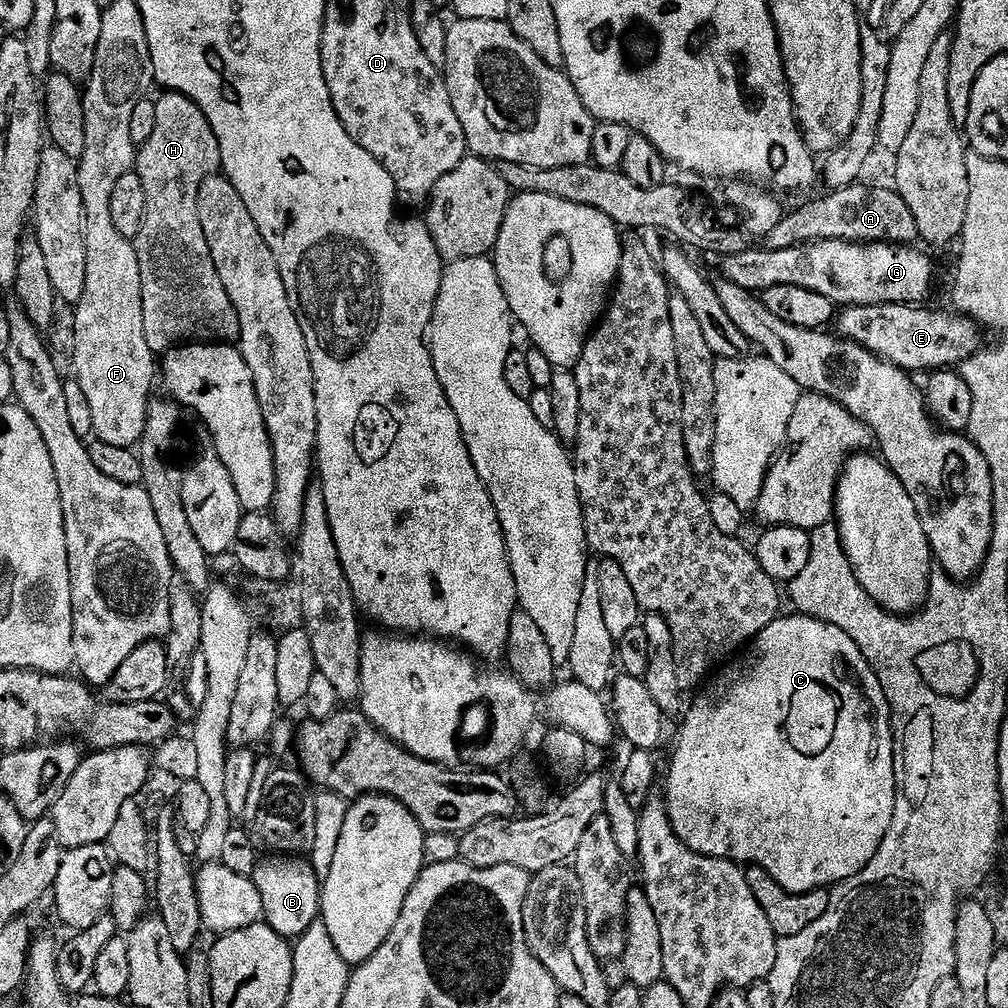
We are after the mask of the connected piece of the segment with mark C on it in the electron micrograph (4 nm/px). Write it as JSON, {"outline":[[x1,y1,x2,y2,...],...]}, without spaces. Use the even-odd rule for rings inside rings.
{"outline":[[781,615,756,637,756,661,749,672,744,668,736,668,729,676,718,677,695,697,697,700,693,702,692,709,683,713,684,725,680,728,672,761,668,764,668,781,665,784,663,781,662,784,662,799,668,808,674,834,683,844,690,846,690,850,703,856,766,870,766,874,770,874,770,878,774,878,774,882,778,882,778,886,788,892,809,892,815,888,827,889,843,880,854,878,854,874,861,872,870,858,874,858,894,818,896,771,892,745,892,711,888,708,888,699,874,670,866,658,862,658,862,650,854,646,854,638,838,630,838,626,830,626,815,620,813,616,791,615]]}

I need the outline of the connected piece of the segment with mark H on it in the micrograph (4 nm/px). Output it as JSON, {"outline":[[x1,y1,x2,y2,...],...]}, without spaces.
{"outline":[[181,92,163,93,164,97,156,100,158,119,154,125,154,134,150,142,139,145,134,171,142,178,142,186,146,186,146,218,142,222,142,230,138,230,134,241,138,254,138,266,142,270,142,318,146,330,146,342,150,350,157,354,169,352,172,348,179,348,181,344,189,342,236,342,240,339,240,319,234,310,234,302,230,302,230,294,226,294,226,286,222,286,222,278,218,278,218,270,214,266,214,258,210,254,210,246,206,242,206,234,202,230,202,222,198,222,198,190,202,190,202,182,208,176,215,176,221,171,220,143,210,126,206,122,206,114,190,98]]}

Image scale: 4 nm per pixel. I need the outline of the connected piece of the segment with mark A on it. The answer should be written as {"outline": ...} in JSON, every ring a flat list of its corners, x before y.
{"outline":[[857,182,829,191,828,196,816,200,813,204,804,204,801,208,790,211,774,226,774,230,766,238,767,247,782,250,799,244,812,244,816,240,845,240,851,244,902,244,911,245,918,237,918,226,914,226,914,214,910,214,910,206,902,202,895,187,871,188,865,182]]}

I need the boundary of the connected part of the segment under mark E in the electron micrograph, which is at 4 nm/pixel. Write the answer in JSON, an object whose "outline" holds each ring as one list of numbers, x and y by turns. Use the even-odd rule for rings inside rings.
{"outline":[[853,304,839,313,838,332,845,340,853,340,855,344,889,360,909,374,951,369,963,364,982,347,982,329,969,316,959,315,952,310,935,312,932,308,924,307,928,306]]}

